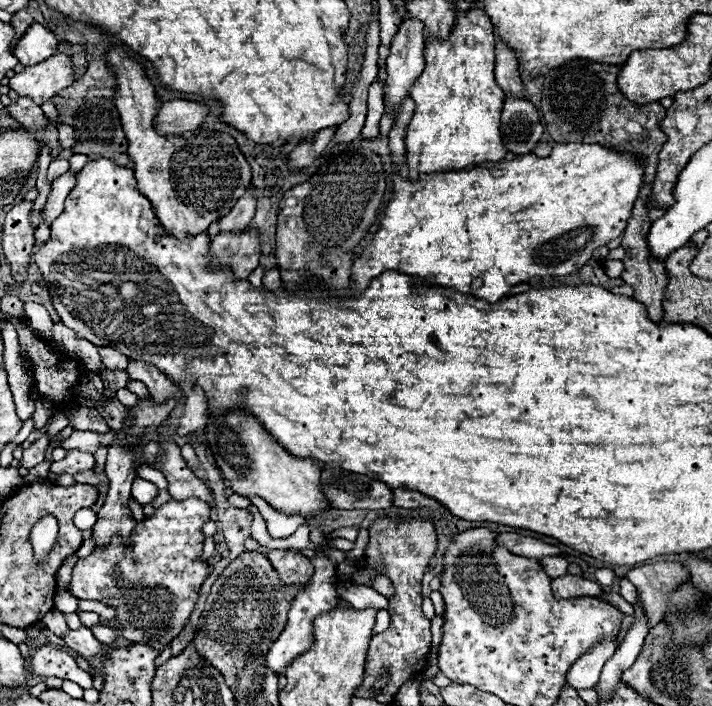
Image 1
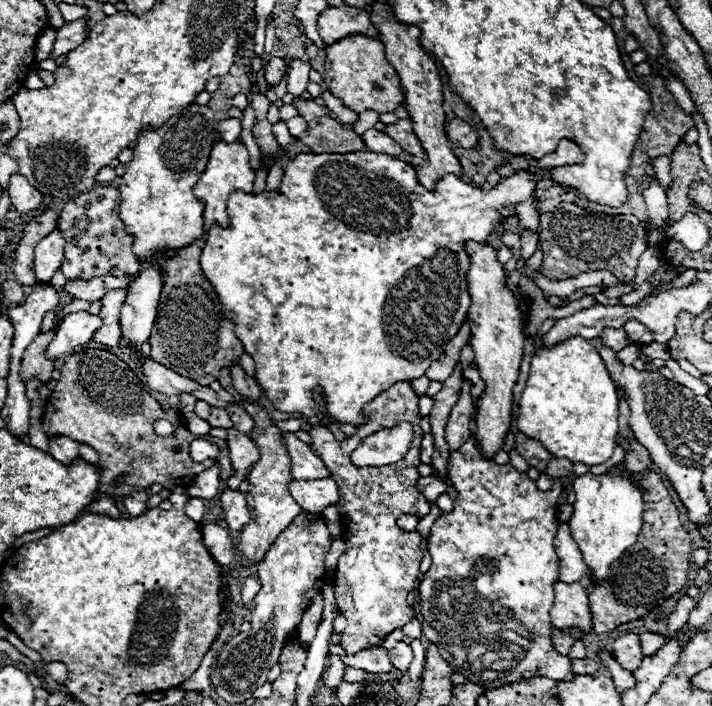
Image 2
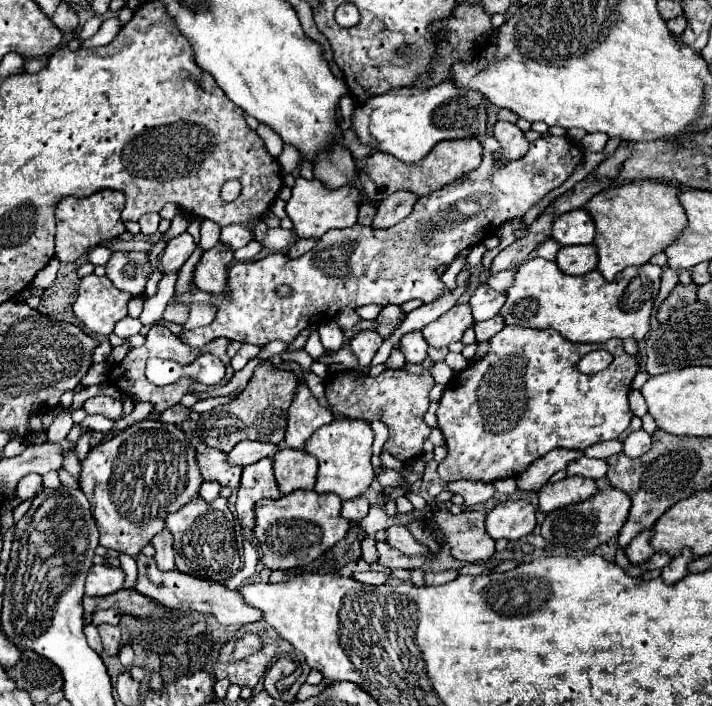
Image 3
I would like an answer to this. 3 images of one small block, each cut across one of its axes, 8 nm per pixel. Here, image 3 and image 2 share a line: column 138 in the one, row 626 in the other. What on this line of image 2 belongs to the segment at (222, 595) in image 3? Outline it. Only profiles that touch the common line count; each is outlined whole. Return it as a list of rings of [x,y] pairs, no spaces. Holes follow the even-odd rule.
[[[580,582],[576,584],[554,584],[554,606],[550,620],[558,630],[578,628],[584,634],[592,634],[592,614],[588,606],[588,592]]]

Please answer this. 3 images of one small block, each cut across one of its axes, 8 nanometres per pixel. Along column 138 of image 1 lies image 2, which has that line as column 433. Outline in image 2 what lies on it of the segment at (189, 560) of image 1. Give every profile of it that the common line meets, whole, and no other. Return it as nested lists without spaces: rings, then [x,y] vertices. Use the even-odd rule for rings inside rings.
[[[470,438],[466,444],[462,444],[460,450],[452,452],[450,460],[448,460],[448,478],[452,482],[452,486],[456,488],[458,496],[454,498],[454,508],[448,514],[440,514],[436,518],[436,522],[430,528],[428,534],[428,552],[432,556],[432,566],[430,570],[424,574],[418,590],[420,590],[420,622],[422,622],[422,632],[424,636],[438,646],[440,656],[444,656],[444,660],[448,660],[448,664],[452,664],[454,672],[466,676],[472,684],[478,684],[486,690],[490,688],[500,688],[504,684],[512,684],[518,682],[518,678],[530,678],[534,674],[540,676],[548,676],[552,680],[574,680],[574,672],[572,672],[572,662],[568,656],[562,656],[554,650],[552,640],[550,640],[550,632],[554,630],[554,626],[550,624],[550,608],[554,602],[554,582],[558,580],[558,556],[556,556],[556,548],[554,548],[554,536],[558,532],[558,518],[556,518],[556,506],[558,506],[558,498],[562,494],[562,484],[556,482],[552,490],[548,492],[540,492],[536,488],[536,484],[526,476],[516,472],[514,466],[498,466],[494,460],[484,460],[476,448],[474,438]]]

